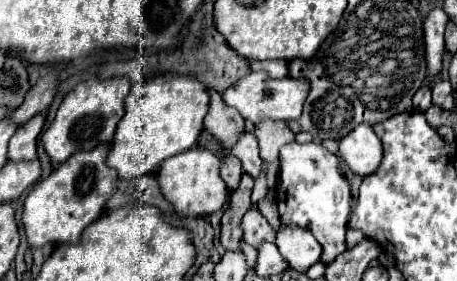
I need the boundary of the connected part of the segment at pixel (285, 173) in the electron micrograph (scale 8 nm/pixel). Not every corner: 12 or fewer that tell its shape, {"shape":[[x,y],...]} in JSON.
{"shape":[[319,143],[281,149],[277,205],[339,257],[351,187]]}

